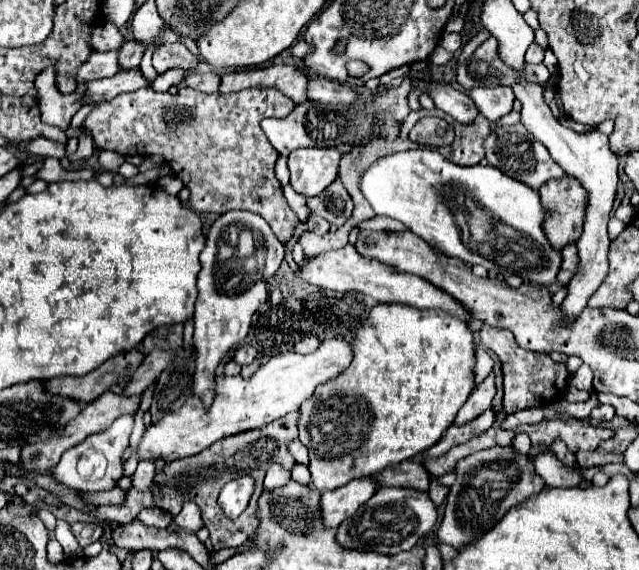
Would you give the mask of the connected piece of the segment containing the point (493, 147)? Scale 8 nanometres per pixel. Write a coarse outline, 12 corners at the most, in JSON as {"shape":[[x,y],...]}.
{"shape":[[523,124],[491,128],[485,158],[539,190],[561,166]]}

